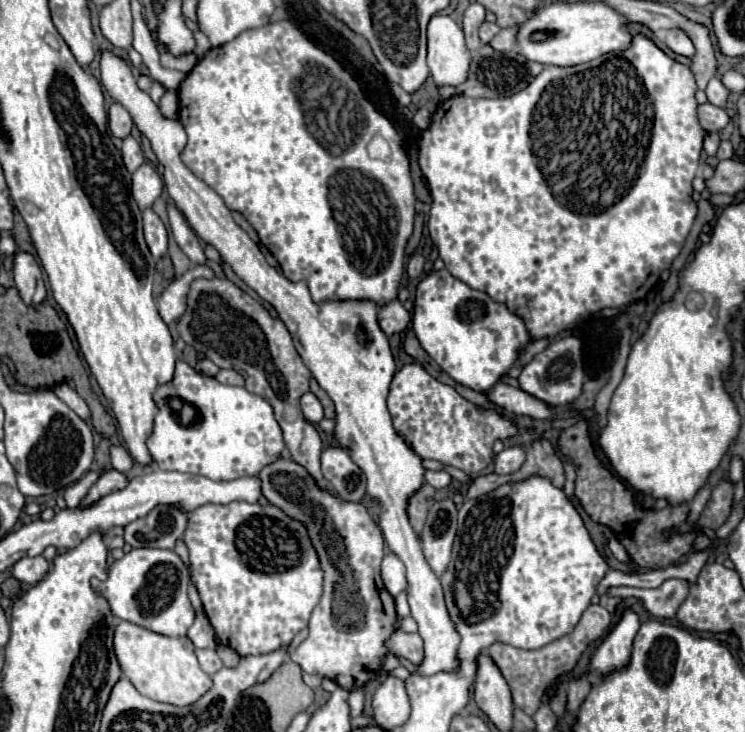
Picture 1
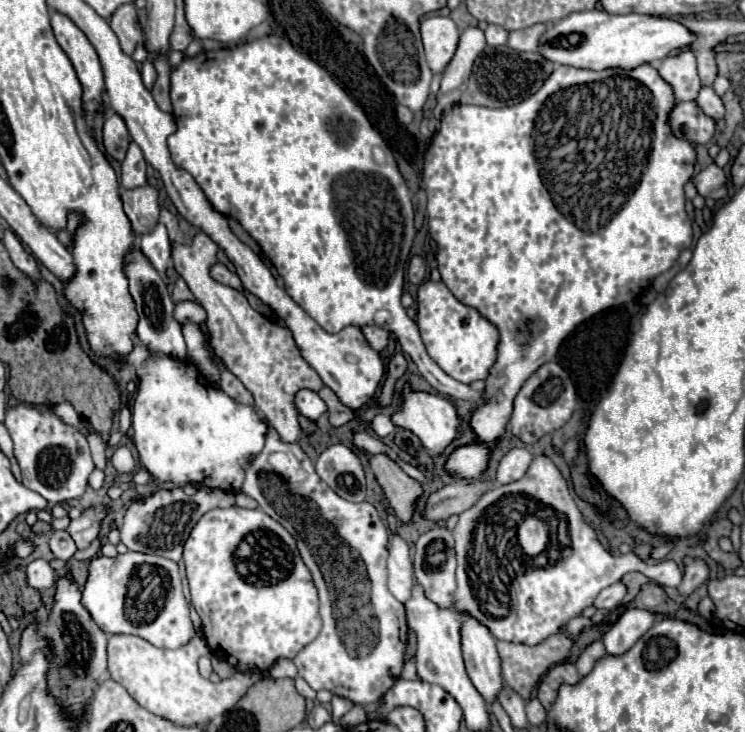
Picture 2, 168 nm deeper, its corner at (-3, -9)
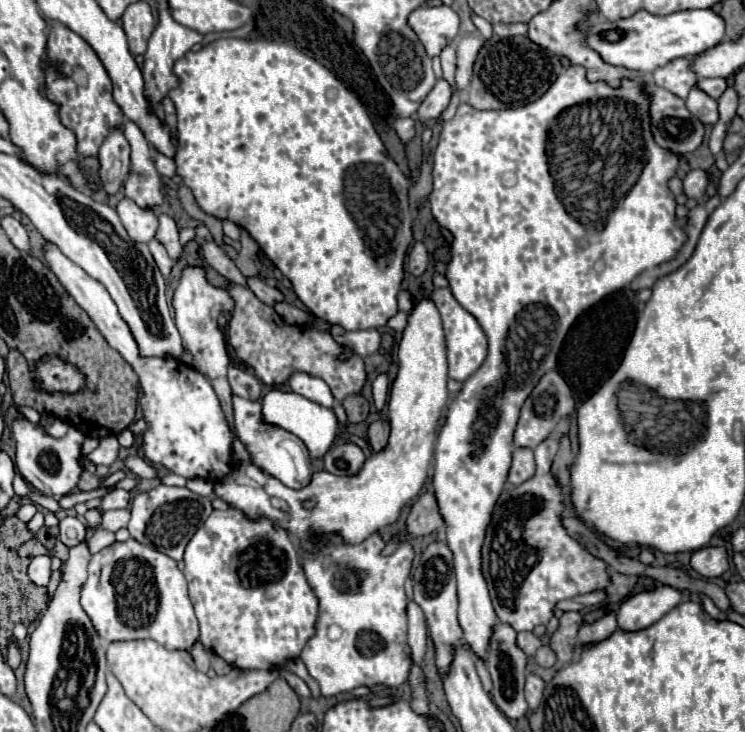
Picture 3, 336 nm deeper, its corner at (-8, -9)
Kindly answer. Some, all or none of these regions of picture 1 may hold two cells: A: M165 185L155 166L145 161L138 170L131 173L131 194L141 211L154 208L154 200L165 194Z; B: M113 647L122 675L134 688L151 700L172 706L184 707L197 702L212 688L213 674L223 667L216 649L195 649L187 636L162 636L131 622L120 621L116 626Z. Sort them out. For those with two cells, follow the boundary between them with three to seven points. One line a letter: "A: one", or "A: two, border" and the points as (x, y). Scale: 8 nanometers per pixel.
A: one
B: two, border (195, 649), (194, 652), (199, 666), (212, 677)

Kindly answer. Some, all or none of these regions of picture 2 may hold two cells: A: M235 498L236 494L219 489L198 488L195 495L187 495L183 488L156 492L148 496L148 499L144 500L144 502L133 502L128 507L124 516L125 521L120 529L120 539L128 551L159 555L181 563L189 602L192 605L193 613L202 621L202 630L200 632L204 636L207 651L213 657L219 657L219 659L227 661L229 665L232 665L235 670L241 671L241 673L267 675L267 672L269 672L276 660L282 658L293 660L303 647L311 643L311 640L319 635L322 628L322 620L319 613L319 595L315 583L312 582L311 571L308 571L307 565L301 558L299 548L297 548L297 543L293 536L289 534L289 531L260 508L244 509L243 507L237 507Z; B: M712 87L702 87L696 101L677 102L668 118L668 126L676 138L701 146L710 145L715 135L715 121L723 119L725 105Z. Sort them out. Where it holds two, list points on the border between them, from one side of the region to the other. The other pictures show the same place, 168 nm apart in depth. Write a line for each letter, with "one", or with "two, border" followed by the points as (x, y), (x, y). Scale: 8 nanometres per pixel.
A: two, border (234, 505), (211, 508), (192, 527), (184, 541), (181, 562)
B: two, border (696, 101), (703, 112), (714, 121)

